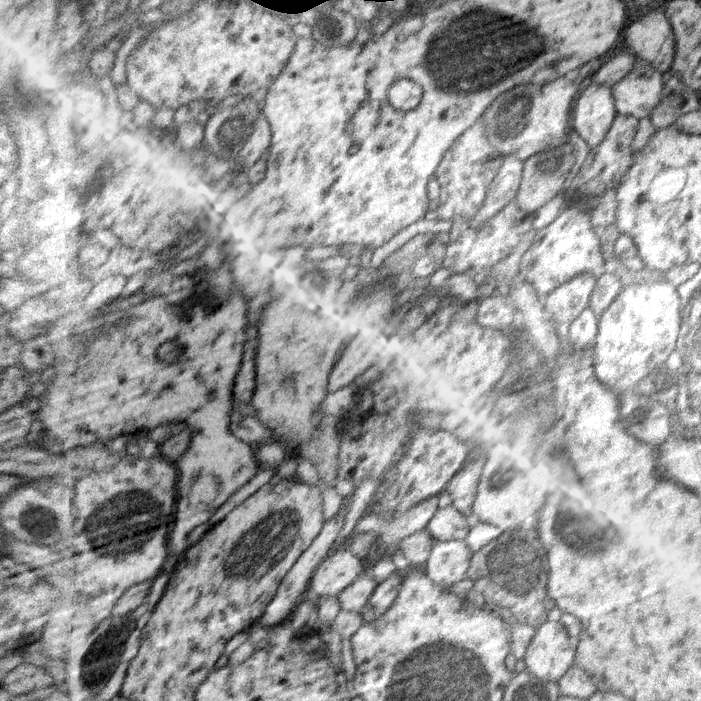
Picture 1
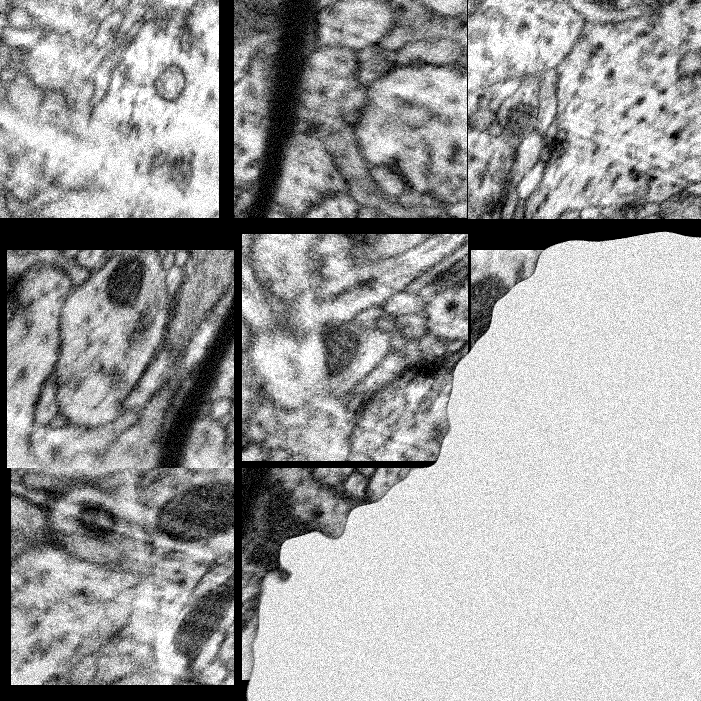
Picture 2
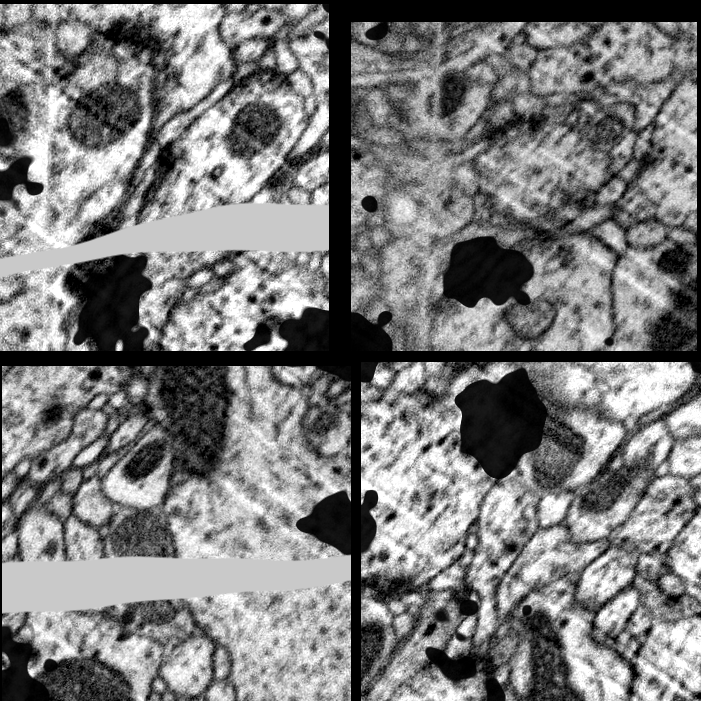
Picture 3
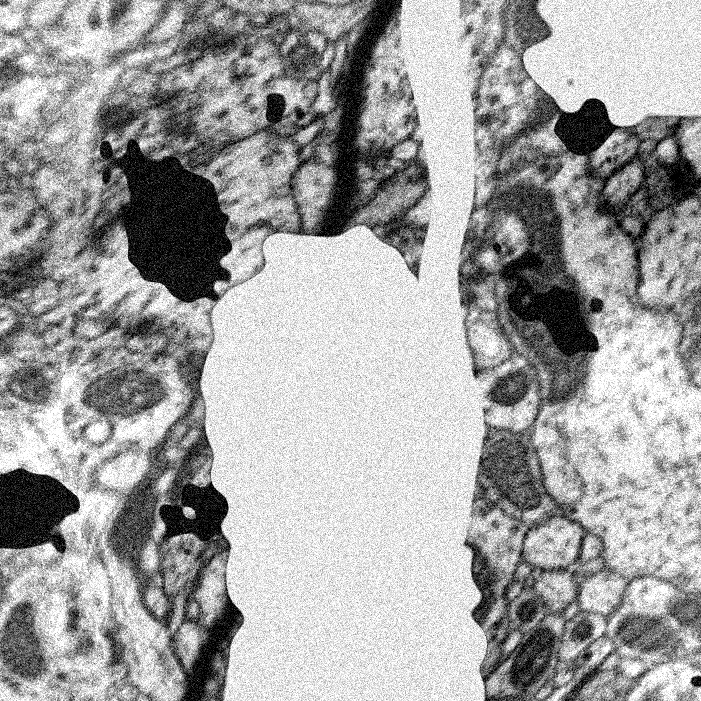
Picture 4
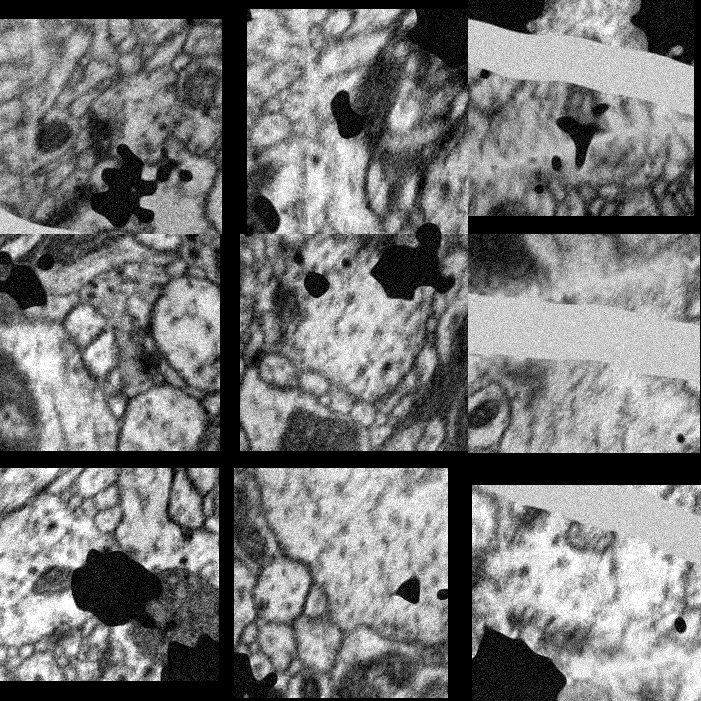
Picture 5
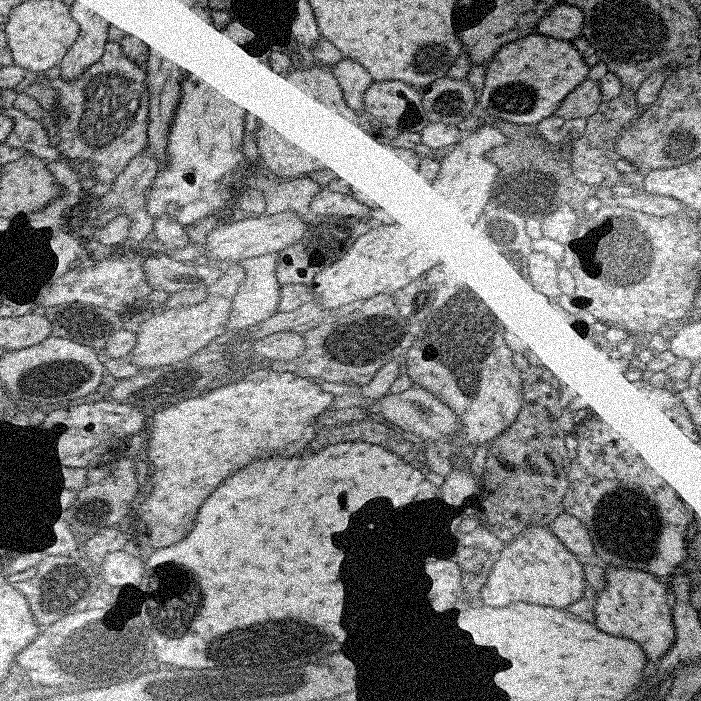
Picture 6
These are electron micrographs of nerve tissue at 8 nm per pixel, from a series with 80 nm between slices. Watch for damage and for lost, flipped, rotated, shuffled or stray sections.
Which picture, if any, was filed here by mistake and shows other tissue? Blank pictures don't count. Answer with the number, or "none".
6

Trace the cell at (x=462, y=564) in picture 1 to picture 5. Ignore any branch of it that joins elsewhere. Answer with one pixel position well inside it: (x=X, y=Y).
(x=186, y=502)

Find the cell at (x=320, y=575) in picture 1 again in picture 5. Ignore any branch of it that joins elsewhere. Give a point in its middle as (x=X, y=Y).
(x=103, y=474)

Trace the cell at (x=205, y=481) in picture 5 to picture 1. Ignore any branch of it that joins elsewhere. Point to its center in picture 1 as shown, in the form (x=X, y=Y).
(x=449, y=524)

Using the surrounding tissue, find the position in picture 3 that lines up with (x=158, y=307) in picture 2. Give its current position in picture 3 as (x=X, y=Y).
(x=372, y=646)

